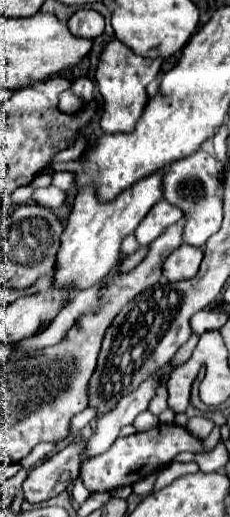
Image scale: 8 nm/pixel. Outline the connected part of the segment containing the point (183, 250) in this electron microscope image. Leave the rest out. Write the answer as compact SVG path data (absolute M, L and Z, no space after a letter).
M182 244L166 258L162 272L168 282L188 280L196 276L200 260L202 260L202 248L192 248L190 244Z

